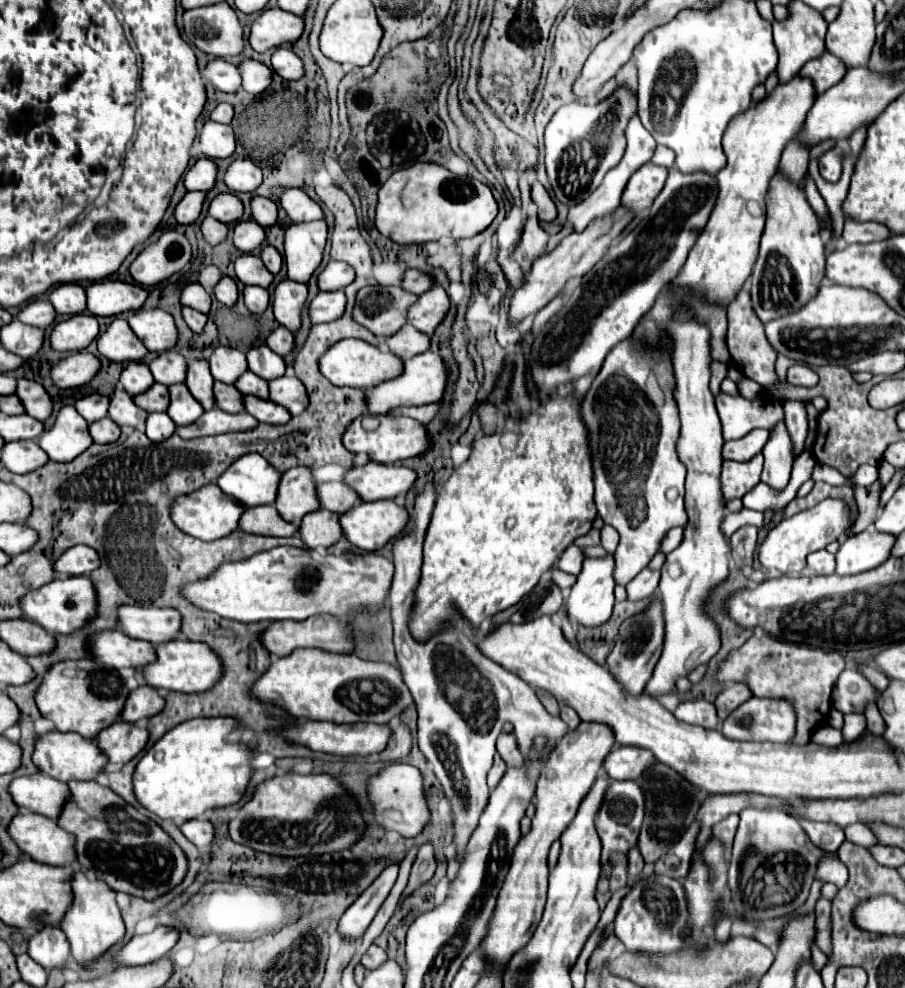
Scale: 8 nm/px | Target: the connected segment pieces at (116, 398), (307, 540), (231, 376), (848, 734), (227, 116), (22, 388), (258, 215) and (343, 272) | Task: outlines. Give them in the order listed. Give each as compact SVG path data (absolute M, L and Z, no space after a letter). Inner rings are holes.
M117 386L109 402L109 418L115 420L119 426L137 428L147 420L147 412L135 406L133 398L121 386Z
M323 508L305 514L299 524L299 538L303 540L305 548L333 546L341 538L339 514L323 510Z
M219 346L211 354L209 364L211 364L213 378L219 382L225 382L225 384L233 384L237 380L237 376L241 376L247 370L245 354L239 350L233 350L233 348L225 348L225 346Z
M845 714L845 724L843 724L843 740L845 742L855 742L865 730L865 716L863 714Z
M217 104L215 110L211 112L211 120L213 120L213 122L229 124L231 118L233 118L233 106L231 106L231 104Z
M17 380L15 394L21 398L25 412L37 420L45 420L51 416L51 398L45 388L33 380Z
M263 196L251 198L251 216L261 226L271 226L277 222L277 204Z
M331 260L317 276L317 286L319 290L341 290L345 286L349 286L355 280L355 272L349 264L345 262L335 262Z

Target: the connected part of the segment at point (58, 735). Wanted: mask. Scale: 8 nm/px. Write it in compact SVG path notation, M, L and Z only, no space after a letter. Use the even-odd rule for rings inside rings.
M51 730L51 732L47 732L35 740L33 764L41 772L45 772L45 774L49 774L61 782L71 782L71 780L95 780L95 776L107 764L107 758L97 748L97 744L85 740L83 736L73 734L73 732L65 734L65 732Z

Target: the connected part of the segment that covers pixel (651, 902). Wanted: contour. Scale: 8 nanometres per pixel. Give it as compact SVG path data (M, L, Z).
M645 864L641 882L637 882L621 900L621 906L613 920L615 936L631 952L671 952L683 948L681 930L687 922L687 900L683 886L679 880L663 874L653 874L653 866L655 864Z

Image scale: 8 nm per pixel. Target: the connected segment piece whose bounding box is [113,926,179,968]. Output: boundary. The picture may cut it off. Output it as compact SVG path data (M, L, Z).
M157 926L151 934L133 936L121 950L113 954L113 962L121 966L143 966L163 958L177 942L179 932L175 928Z

